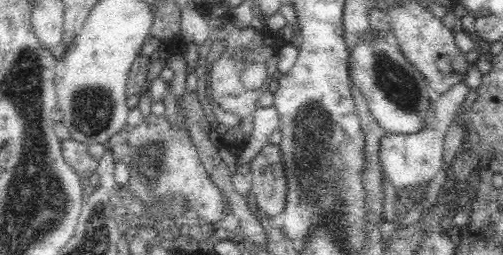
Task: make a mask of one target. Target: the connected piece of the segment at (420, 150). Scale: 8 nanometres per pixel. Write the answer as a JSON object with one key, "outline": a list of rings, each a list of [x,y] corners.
{"outline":[[[462,81],[455,84],[448,92],[435,96],[432,102],[434,117],[421,131],[409,135],[387,133],[382,137],[379,145],[381,168],[388,174],[390,182],[398,191],[402,188],[427,186],[433,178],[436,178],[444,163],[442,158],[444,136],[468,91],[469,88]]]}

